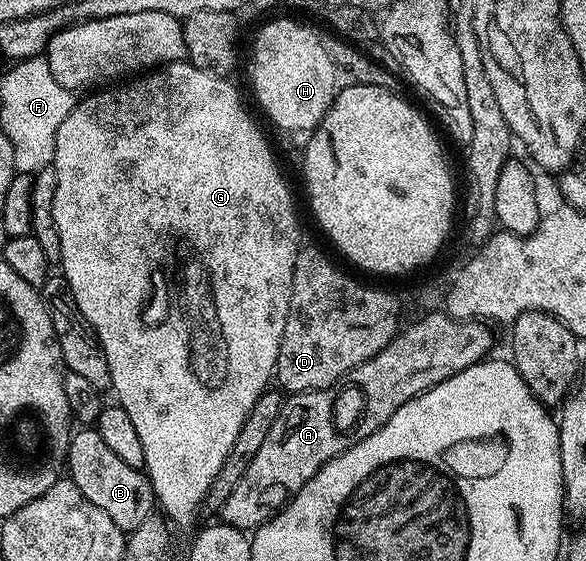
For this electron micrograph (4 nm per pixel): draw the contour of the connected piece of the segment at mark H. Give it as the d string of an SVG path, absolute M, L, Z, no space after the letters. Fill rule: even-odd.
M278 18L275 22L264 23L254 38L254 47L250 50L250 82L254 85L254 98L259 108L282 130L302 135L312 132L324 120L336 96L340 96L344 88L375 86L385 90L399 89L397 80L380 63L361 54L357 45L339 38L333 32L322 30L305 26L302 22L293 22L290 18Z

